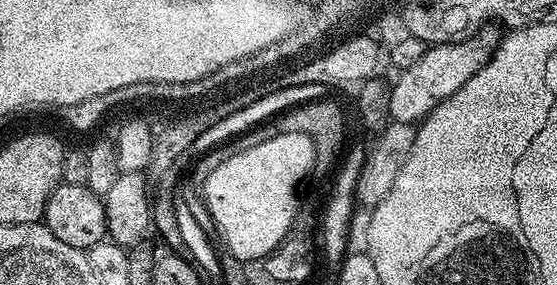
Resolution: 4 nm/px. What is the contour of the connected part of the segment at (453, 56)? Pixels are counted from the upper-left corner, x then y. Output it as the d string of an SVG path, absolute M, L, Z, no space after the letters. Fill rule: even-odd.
M487 25L475 35L459 43L439 43L427 46L424 57L420 57L416 65L405 68L399 74L402 76L395 81L394 87L392 83L389 88L389 118L395 123L411 125L425 119L436 105L452 97L452 93L456 93L456 89L460 89L460 85L468 81L468 77L475 75L489 61L500 42L500 34L498 35L497 30L499 31L497 26Z

